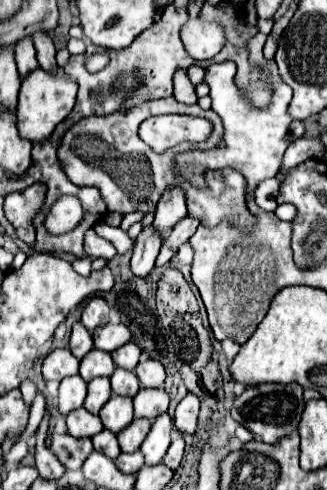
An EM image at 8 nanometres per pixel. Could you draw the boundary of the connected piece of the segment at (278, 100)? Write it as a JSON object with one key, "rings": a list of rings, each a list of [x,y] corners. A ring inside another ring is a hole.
{"rings":[[[258,33],[248,43],[248,49],[250,49],[250,61],[256,63],[256,65],[266,67],[266,71],[272,79],[272,85],[274,85],[274,99],[272,99],[270,107],[266,109],[266,113],[256,113],[256,109],[250,107],[240,97],[240,93],[234,85],[234,73],[236,73],[236,63],[234,61],[224,61],[224,63],[218,63],[218,65],[210,65],[206,69],[204,81],[210,85],[212,109],[220,115],[220,119],[224,123],[224,143],[226,143],[226,147],[224,149],[210,149],[210,151],[204,151],[204,153],[194,153],[194,151],[178,153],[174,169],[180,176],[188,179],[194,187],[200,187],[201,189],[206,187],[204,171],[230,167],[230,169],[240,171],[244,175],[248,195],[252,195],[254,187],[262,179],[272,177],[280,167],[280,159],[282,159],[284,151],[288,149],[288,145],[290,145],[290,141],[286,137],[290,133],[290,123],[292,123],[292,117],[288,113],[288,103],[292,99],[292,89],[280,79],[278,65],[274,63],[274,59],[272,61],[264,59],[264,55],[262,55],[264,43],[266,43],[266,35]]]}

